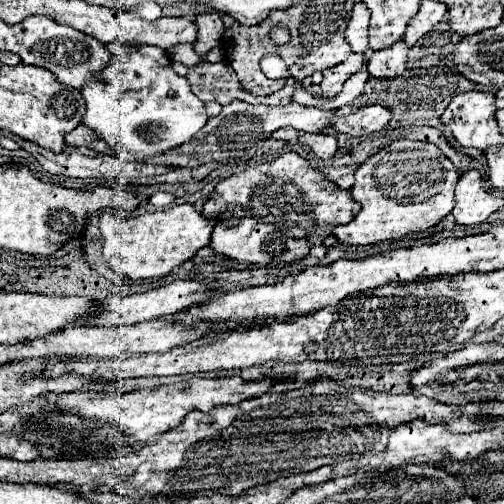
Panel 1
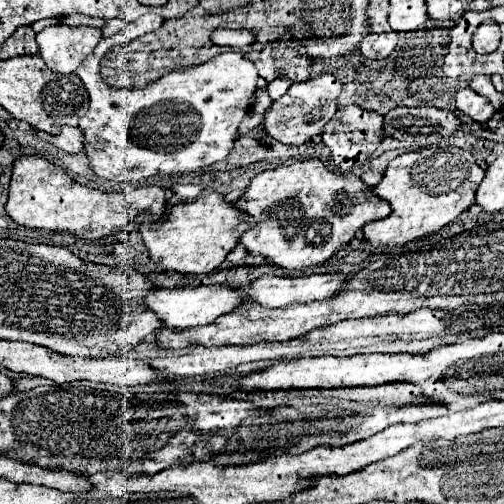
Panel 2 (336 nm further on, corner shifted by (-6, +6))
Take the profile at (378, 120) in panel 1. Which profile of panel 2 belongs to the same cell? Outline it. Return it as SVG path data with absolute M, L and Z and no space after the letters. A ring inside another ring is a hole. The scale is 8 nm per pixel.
M398 107L384 117L386 137L406 139L412 135L438 133L442 137L454 135L460 129L460 119L456 113L434 107Z

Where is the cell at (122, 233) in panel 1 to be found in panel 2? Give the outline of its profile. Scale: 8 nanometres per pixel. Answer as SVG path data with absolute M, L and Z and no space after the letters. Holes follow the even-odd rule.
M210 193L210 195L198 197L192 203L174 205L166 221L142 223L140 235L150 253L150 259L162 271L172 269L178 273L204 275L220 267L226 255L238 245L242 233L248 231L250 227L254 227L254 219L250 215L242 213L232 203L226 203L224 195Z

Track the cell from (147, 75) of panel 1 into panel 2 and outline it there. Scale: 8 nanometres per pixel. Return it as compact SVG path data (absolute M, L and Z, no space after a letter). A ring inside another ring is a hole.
M150 13L134 23L128 23L122 31L118 31L114 37L102 39L96 49L82 61L76 75L82 79L88 95L90 95L90 109L80 119L78 127L82 131L84 139L84 153L90 161L92 171L108 181L116 183L136 183L140 179L148 179L152 175L170 175L170 173L192 173L198 169L204 169L208 165L214 165L216 161L222 161L228 157L234 149L234 141L238 135L238 127L244 119L244 115L250 111L250 97L256 91L258 81L258 69L252 61L244 59L236 51L222 53L198 67L184 67L176 73L168 73L160 77L158 81L142 87L142 89L116 89L104 83L100 77L100 57L104 57L110 47L129 43L150 31L160 29L164 23L162 17Z

